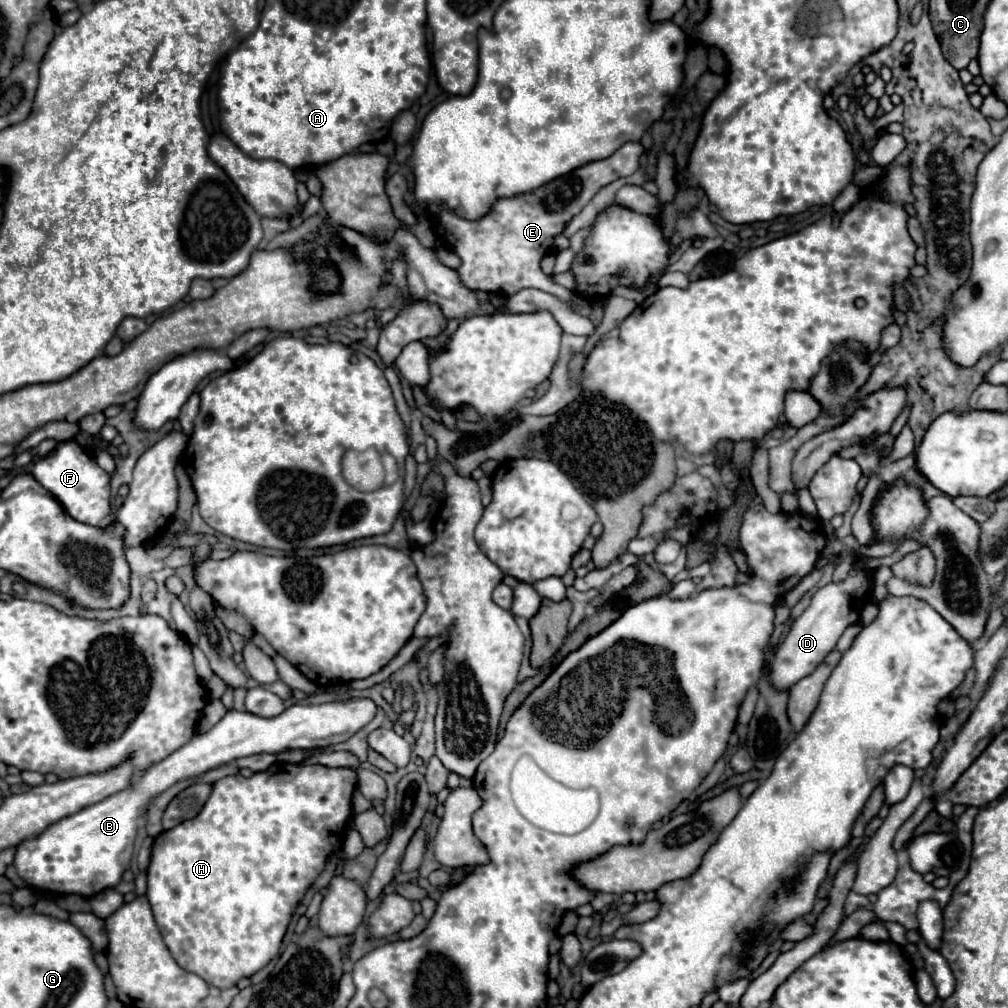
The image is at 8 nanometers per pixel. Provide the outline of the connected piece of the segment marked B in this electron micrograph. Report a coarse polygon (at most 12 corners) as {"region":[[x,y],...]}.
{"region":[[371,700],[227,712],[129,788],[17,846],[37,888],[119,884],[145,804],[209,768],[349,740]]}

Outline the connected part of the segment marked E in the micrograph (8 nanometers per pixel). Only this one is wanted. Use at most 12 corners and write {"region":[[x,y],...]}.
{"region":[[623,144],[481,220],[439,212],[467,288],[561,300],[541,258],[583,206],[639,168]]}

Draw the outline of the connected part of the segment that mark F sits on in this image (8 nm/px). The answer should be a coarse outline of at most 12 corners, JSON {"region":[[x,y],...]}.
{"region":[[75,442],[31,474],[89,526],[111,514],[109,474]]}

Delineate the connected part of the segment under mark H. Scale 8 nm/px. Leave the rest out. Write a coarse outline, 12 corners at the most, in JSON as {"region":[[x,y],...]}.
{"region":[[275,762],[153,840],[177,964],[279,954],[343,844],[355,774]]}

